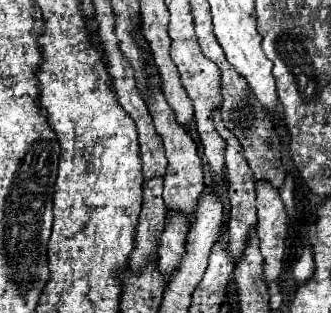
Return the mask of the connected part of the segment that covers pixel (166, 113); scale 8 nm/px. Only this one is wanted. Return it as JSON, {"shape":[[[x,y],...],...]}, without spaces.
{"shape":[[[150,65],[150,77],[154,79],[154,99],[150,99],[150,113],[152,113],[152,119],[154,119],[156,131],[158,131],[158,135],[164,141],[166,159],[168,159],[168,171],[166,171],[166,177],[164,177],[164,205],[172,213],[180,213],[188,221],[194,221],[194,213],[196,213],[194,209],[198,207],[198,195],[204,193],[202,161],[200,161],[200,157],[196,153],[194,139],[176,123],[174,111],[164,101],[164,95],[160,91],[160,83],[158,83],[158,75],[156,75],[154,65]]]}

